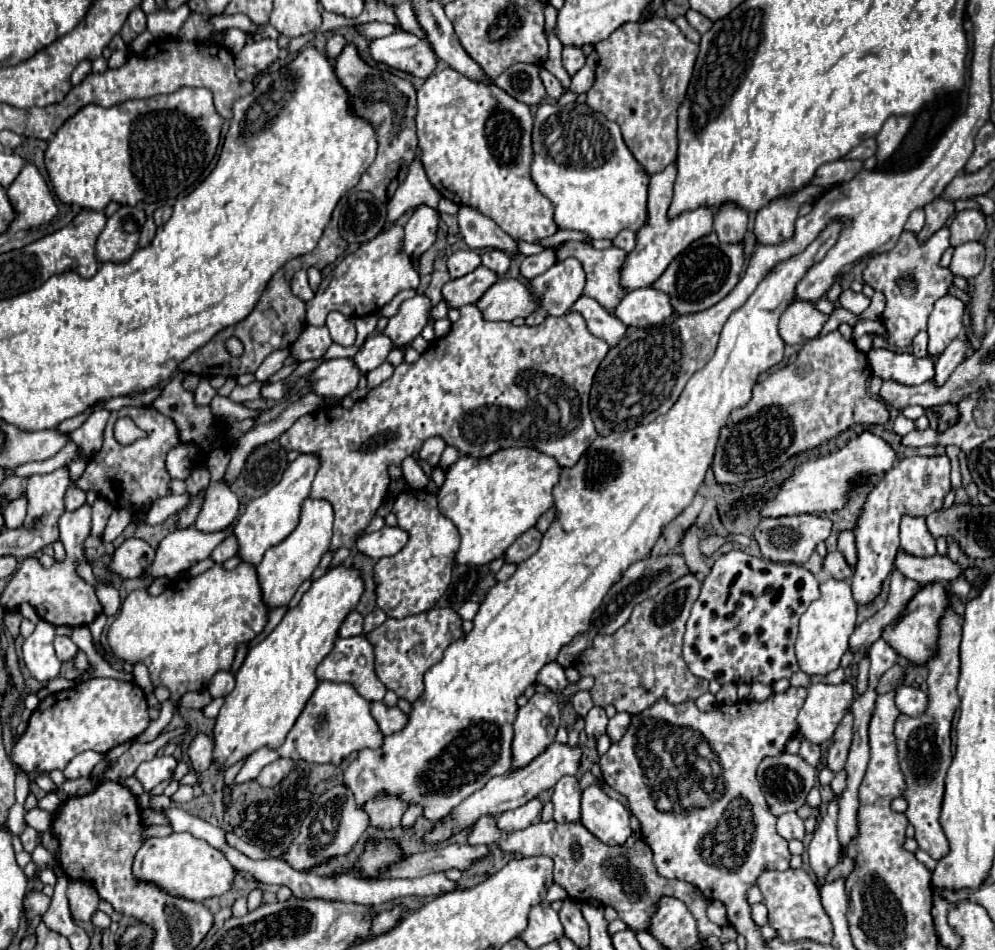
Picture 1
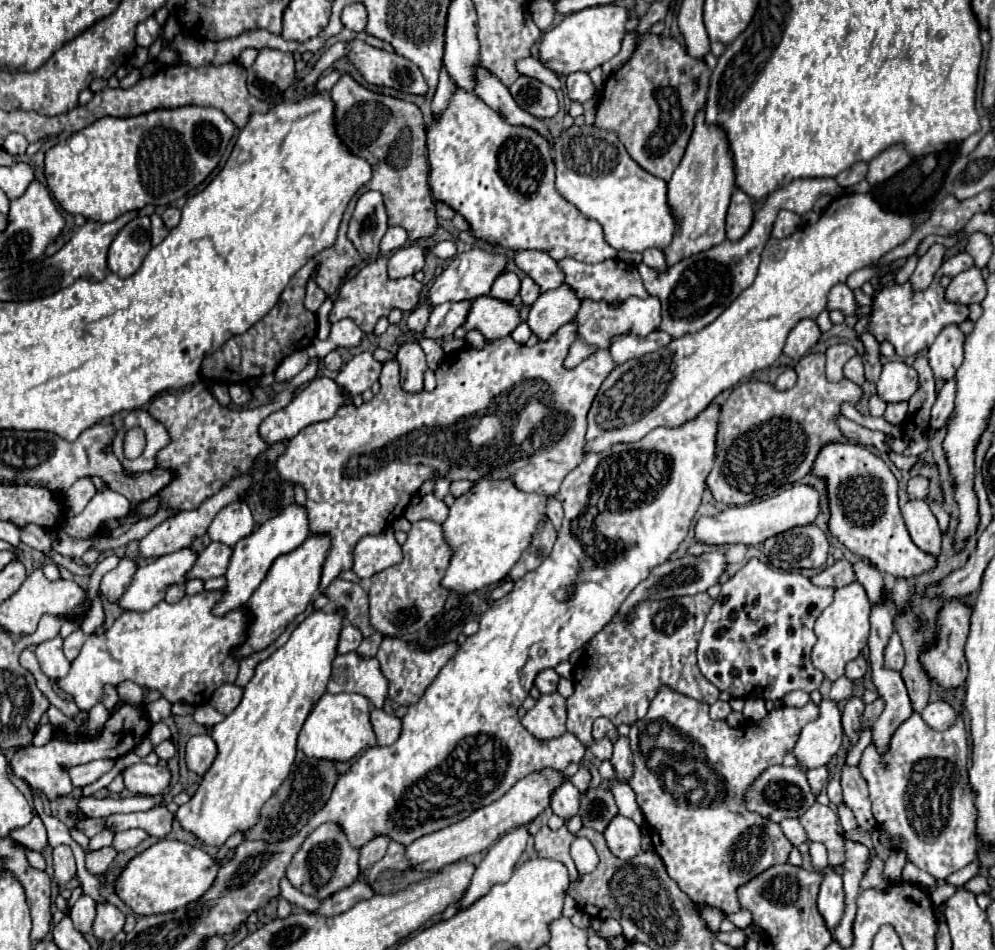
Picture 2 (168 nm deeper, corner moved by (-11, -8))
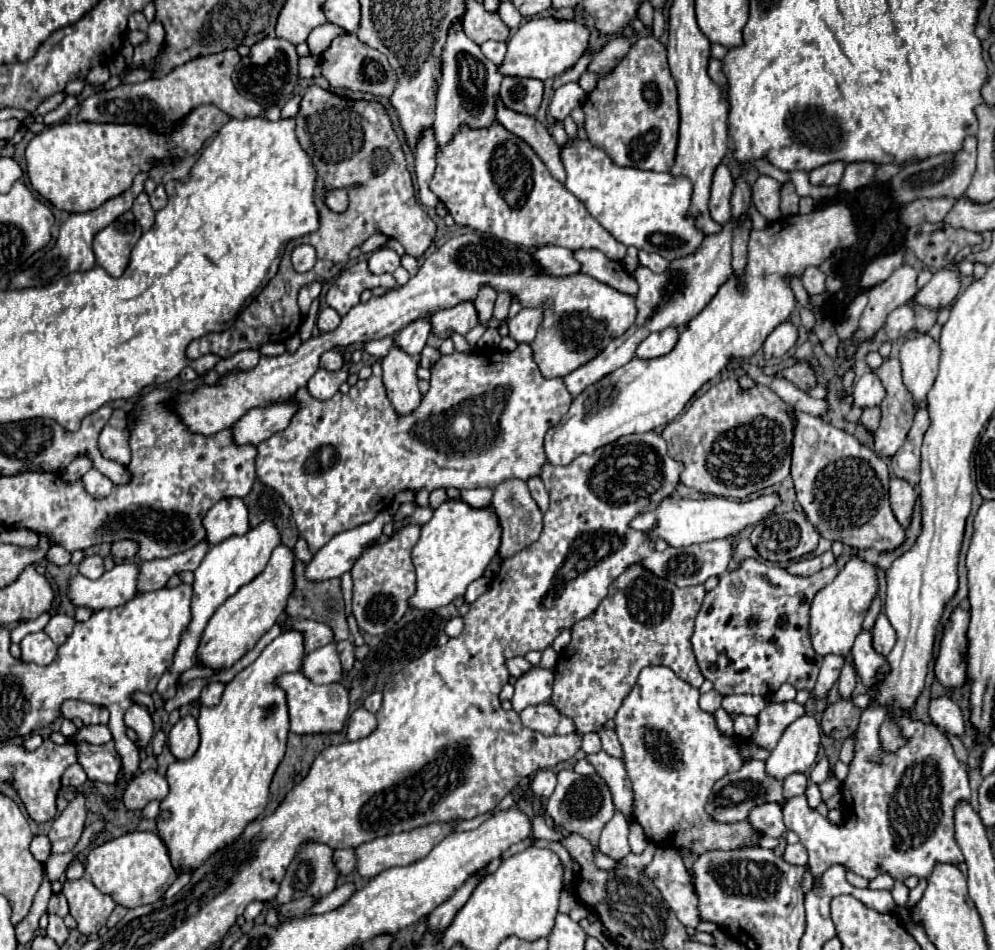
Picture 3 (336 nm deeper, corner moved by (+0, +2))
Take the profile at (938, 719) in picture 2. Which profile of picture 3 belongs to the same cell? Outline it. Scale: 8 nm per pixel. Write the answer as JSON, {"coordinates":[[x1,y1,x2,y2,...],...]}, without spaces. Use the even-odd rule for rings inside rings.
{"coordinates":[[947,696,943,698,935,698,929,704,929,716,931,720,945,732,955,734,955,736,963,736,965,732,965,724,963,724,963,714,961,708]]}

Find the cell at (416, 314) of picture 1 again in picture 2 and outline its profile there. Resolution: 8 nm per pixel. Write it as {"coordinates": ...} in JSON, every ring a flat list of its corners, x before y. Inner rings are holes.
{"coordinates":[[404,342,398,348,396,360,400,364,400,384,408,392,420,392,424,370,426,370,426,354,418,342]]}

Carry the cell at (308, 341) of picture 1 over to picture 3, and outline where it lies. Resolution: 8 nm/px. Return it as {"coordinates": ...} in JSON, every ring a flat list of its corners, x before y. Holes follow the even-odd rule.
{"coordinates":[[325,352,323,356,321,356,321,368,325,368,325,370,329,370,329,372,335,372,335,370,341,370,341,366,345,364,345,358,343,358,343,354,339,354,339,352]]}

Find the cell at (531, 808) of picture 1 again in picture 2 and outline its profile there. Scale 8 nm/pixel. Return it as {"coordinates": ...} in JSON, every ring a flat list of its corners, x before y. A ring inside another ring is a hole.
{"coordinates":[[516,828,508,834,504,834,484,856,482,864,476,868,472,882,460,902,462,908,470,906,472,902,476,902,478,898,482,898,494,884,500,882,508,882,512,876,514,866,518,864,526,842,530,838,528,828]]}

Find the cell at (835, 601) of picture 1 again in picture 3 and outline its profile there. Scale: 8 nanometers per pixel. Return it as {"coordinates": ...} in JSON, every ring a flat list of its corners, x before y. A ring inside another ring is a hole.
{"coordinates":[[853,558,851,562,845,564,845,568,837,574,837,578,827,584,823,590,817,592,813,606,811,606,811,642,817,654,827,656,827,654,839,654,847,656,853,648,853,642,857,634,861,632,863,618,873,602,873,598,879,592,879,582,877,582,877,566,869,564,861,558]]}

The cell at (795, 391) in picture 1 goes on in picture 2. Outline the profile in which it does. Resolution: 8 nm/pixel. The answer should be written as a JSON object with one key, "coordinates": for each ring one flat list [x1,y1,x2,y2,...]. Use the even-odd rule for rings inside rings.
{"coordinates":[[810,352,800,358,794,366,798,372,798,382,790,390,776,390,770,382,744,382,732,390,728,400,722,404,720,426,718,426,718,440,716,440,716,462,708,476,708,488,712,496,722,504,748,504,756,496,766,496,776,492,778,488,798,482,804,478,820,454,824,444,832,442,850,442,842,430,838,428,840,408,844,402,858,404,862,400,862,388,850,380,830,382,824,374,826,354,824,352]]}

